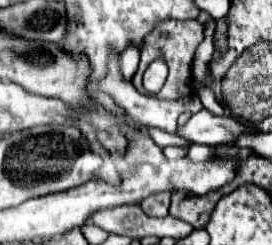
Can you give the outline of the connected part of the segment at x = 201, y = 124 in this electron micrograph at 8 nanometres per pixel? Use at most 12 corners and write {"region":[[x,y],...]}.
{"region":[[207,109],[191,115],[175,135],[191,143],[219,145],[237,129],[233,117],[217,117]]}

